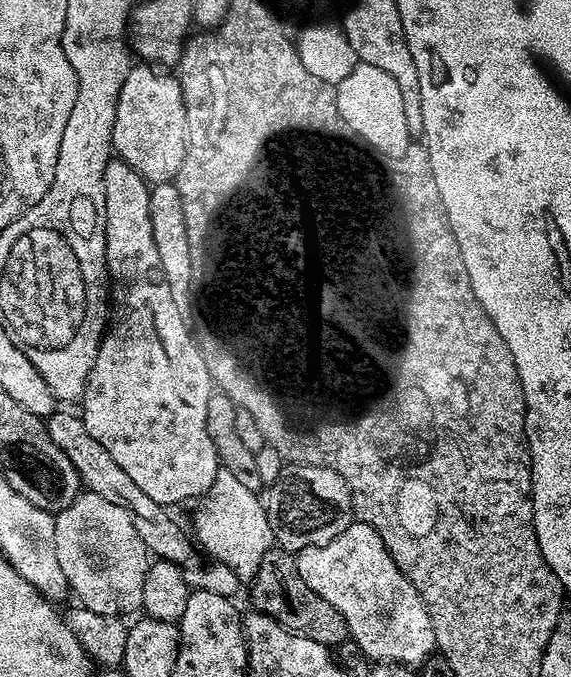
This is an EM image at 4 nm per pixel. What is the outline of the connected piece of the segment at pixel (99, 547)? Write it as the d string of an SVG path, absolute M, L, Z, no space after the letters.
M84 490L54 517L54 550L71 595L76 595L83 607L100 615L120 618L123 612L137 611L150 553L142 538L138 538L138 530L134 530L126 510Z

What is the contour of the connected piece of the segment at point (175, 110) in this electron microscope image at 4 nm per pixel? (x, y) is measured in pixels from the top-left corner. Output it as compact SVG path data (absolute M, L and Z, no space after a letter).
M147 62L133 63L126 82L122 82L122 94L118 94L118 110L114 114L113 153L149 185L175 181L184 161L184 142L188 134L179 79L164 72L167 71L157 70Z

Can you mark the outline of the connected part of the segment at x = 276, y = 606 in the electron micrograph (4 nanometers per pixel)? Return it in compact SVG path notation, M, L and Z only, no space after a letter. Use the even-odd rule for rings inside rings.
M273 546L262 557L258 572L250 581L252 587L252 605L257 612L266 614L277 620L282 627L296 632L299 636L314 638L314 642L329 646L339 646L349 639L346 618L326 602L326 598L318 598L306 582L302 582L302 574L298 574L295 555L285 552L279 546Z

